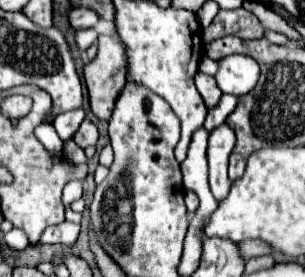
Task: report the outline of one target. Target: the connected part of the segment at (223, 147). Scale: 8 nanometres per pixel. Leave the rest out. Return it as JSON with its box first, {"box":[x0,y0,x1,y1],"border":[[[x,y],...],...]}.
{"box":[207,123,235,201],"border":[[[223,123],[215,127],[209,135],[209,147],[207,147],[207,161],[209,161],[209,185],[211,193],[217,201],[227,197],[231,179],[227,175],[227,159],[235,145],[235,133],[233,129]]]}

